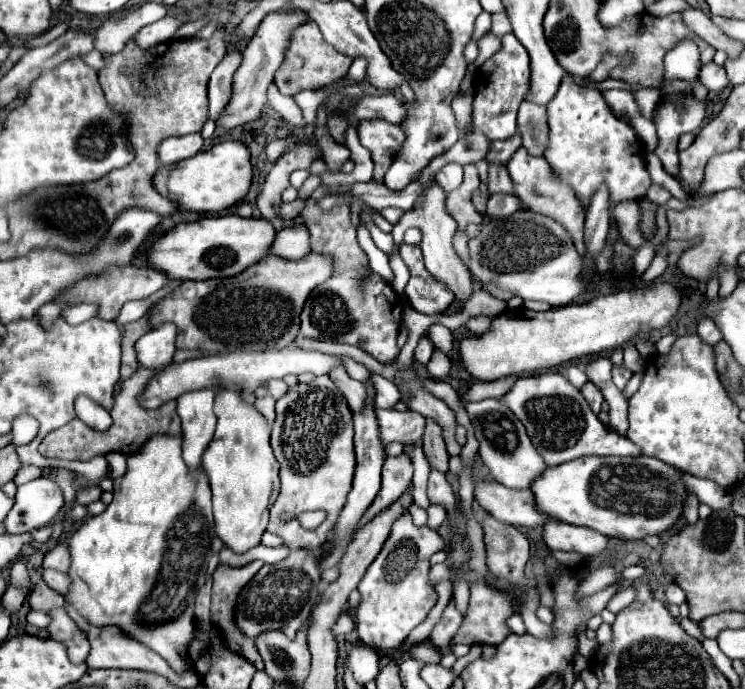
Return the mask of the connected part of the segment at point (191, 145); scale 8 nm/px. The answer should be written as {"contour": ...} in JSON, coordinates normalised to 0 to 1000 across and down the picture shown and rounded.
{"contour":[[[250,194],[250,197],[239,197],[239,200],[223,200],[215,212],[212,212],[212,229],[217,241],[226,238],[236,238],[242,232],[258,229],[260,224],[266,224],[271,215],[271,197],[268,194]]]}

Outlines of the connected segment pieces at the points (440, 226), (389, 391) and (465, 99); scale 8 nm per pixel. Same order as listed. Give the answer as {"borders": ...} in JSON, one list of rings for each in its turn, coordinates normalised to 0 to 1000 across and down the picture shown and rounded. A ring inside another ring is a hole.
{"borders":[[[[580,264],[569,276],[569,282],[561,287],[556,302],[542,308],[542,313],[537,316],[537,322],[532,328],[558,328],[558,331],[566,334],[565,364],[569,369],[572,392],[588,409],[593,409],[609,427],[609,433],[615,438],[623,441],[639,421],[636,421],[636,412],[634,412],[628,389],[623,386],[623,380],[615,374],[615,369],[607,360],[607,343],[609,343],[609,334],[612,334],[612,322],[609,322],[609,316],[604,316],[599,311],[596,290],[599,290],[599,282],[593,282],[593,273],[585,264]],[[604,415],[623,415],[623,418],[604,418]]],[[[499,543],[499,554],[505,563],[505,578],[502,578],[505,592],[529,592],[540,581],[537,566],[523,552],[513,549],[510,543]]],[[[615,136],[607,148],[607,160],[612,165],[612,174],[617,177],[617,186],[626,186],[634,177],[634,136],[631,139],[620,139]]]]}

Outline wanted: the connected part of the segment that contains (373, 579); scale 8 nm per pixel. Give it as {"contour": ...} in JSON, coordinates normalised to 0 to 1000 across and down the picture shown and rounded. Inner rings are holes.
{"contour":[[[548,743],[534,752],[534,758],[529,758],[513,801],[494,821],[489,839],[481,848],[483,877],[475,882],[475,903],[481,923],[491,938],[505,943],[537,940],[548,917],[572,900],[574,888],[588,871],[588,862],[574,839],[577,807],[593,795],[596,784],[591,775],[574,763],[558,766]]]}

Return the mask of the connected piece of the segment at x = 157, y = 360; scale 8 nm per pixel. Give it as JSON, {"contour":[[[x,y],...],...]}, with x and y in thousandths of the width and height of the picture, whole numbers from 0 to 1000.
{"contour":[[[217,470],[209,479],[196,482],[185,496],[183,496],[183,514],[185,514],[185,528],[199,537],[217,537],[226,528],[231,528],[236,502],[236,479],[234,470]]]}

